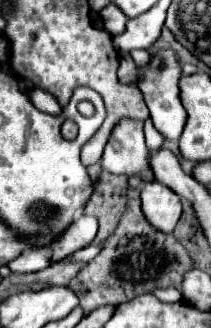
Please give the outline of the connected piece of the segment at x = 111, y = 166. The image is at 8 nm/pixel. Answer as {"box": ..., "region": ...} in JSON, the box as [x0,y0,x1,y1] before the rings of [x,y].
{"box":[100,120,154,182],"region":[[[120,120],[110,136],[110,142],[106,144],[100,164],[112,174],[138,176],[148,182],[154,180],[148,158],[150,152],[144,144],[144,122]]]}

